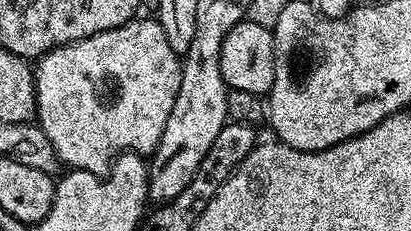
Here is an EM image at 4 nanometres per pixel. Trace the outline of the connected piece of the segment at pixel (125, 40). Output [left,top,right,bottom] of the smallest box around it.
[34,17,182,176]

